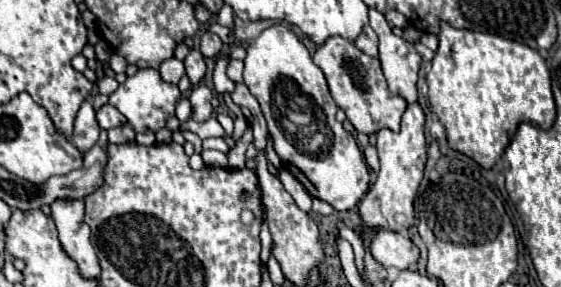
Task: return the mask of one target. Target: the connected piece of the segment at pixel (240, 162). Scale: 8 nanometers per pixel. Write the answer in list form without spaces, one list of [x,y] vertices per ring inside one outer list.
[[[248,125],[245,130],[245,136],[237,142],[235,148],[231,148],[229,152],[229,168],[231,170],[243,170],[245,168],[245,150],[247,146],[253,142],[253,131],[252,127]]]

